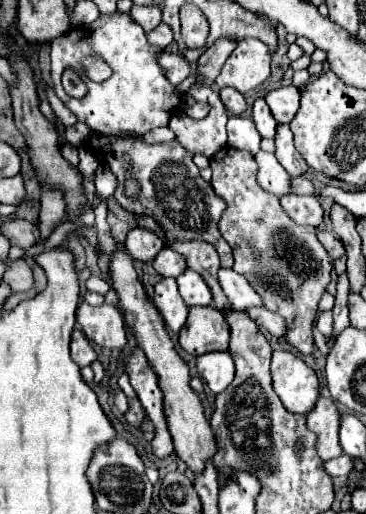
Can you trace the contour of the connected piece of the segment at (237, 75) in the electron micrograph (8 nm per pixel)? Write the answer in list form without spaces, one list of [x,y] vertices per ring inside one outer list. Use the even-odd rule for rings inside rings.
[[[243,39],[237,43],[235,51],[225,61],[219,77],[215,79],[217,87],[233,87],[241,93],[255,89],[271,73],[271,54],[269,48],[259,39]]]

